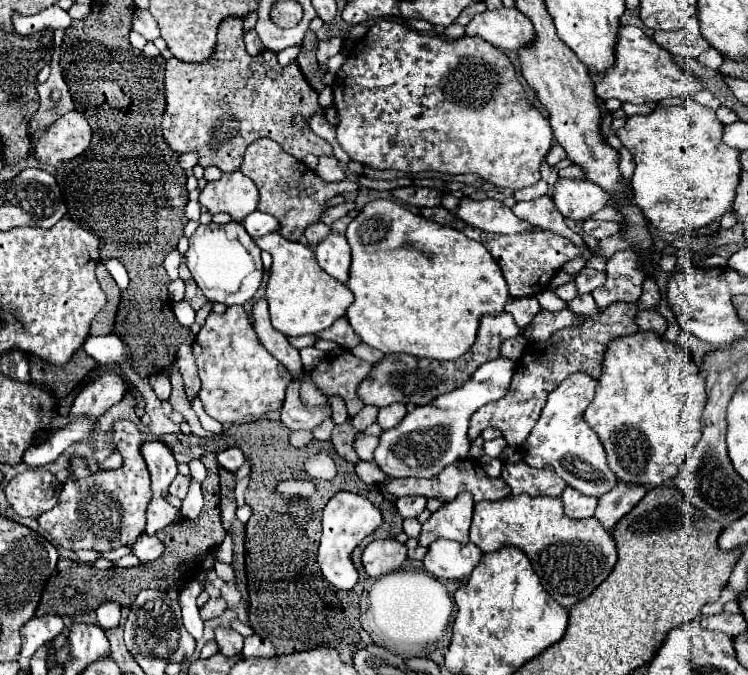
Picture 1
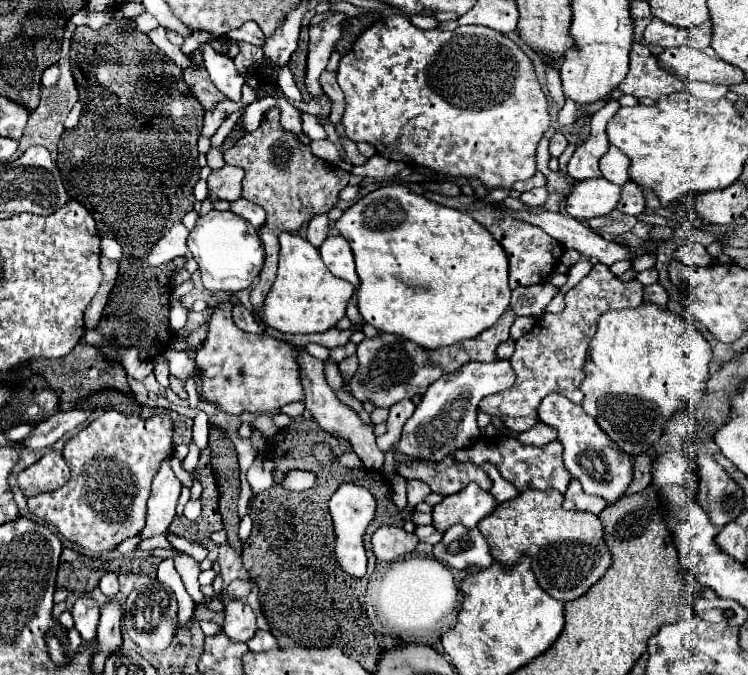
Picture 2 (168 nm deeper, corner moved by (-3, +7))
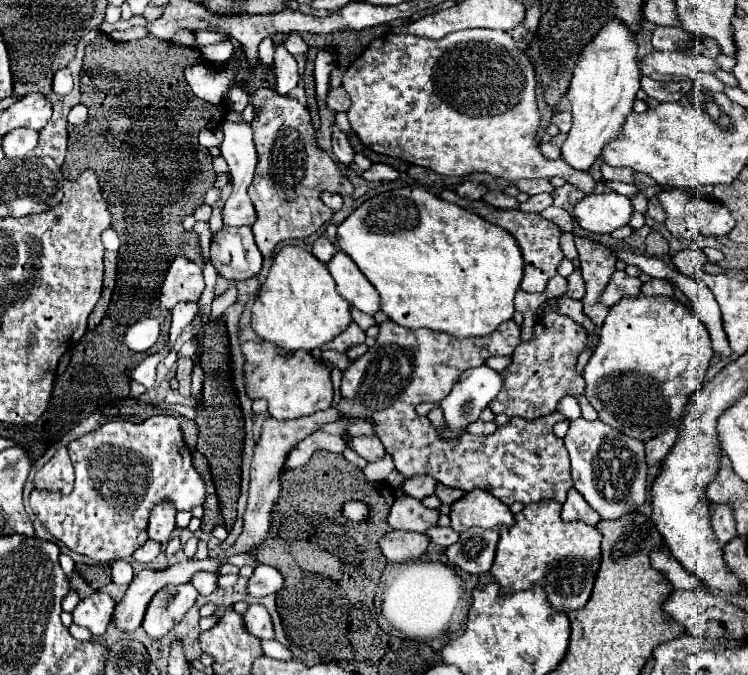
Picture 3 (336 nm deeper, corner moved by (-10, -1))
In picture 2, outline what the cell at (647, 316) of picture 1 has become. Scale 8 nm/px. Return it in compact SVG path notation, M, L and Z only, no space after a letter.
M661 284L645 286L643 298L645 298L645 302L653 302L653 304L657 304L659 308L665 308L665 306L667 306L667 292L665 292L665 288L663 288Z

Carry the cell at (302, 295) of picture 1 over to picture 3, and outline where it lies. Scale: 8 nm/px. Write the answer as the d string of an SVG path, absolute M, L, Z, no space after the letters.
M284 246L276 254L270 274L252 306L252 328L256 334L266 342L278 344L286 354L294 350L310 352L334 340L350 322L350 302L336 292L326 264L298 246Z

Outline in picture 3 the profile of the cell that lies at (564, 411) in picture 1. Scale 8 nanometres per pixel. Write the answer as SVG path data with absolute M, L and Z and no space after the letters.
M572 420L564 438L572 464L574 488L602 518L620 518L646 500L646 472L644 444L636 438L628 438L616 428L608 428L600 420Z

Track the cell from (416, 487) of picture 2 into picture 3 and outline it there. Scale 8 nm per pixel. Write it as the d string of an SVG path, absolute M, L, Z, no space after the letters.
M414 476L414 478L404 480L404 484L400 486L400 490L406 496L422 500L422 498L434 494L434 486L436 486L436 480L432 480L430 476Z

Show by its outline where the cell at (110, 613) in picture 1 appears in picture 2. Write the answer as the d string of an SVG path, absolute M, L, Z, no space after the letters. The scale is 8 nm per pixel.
M115 572L103 574L103 578L101 578L101 582L99 582L99 588L101 588L101 592L103 592L107 598L115 598L117 592L119 592L117 574L115 574Z

